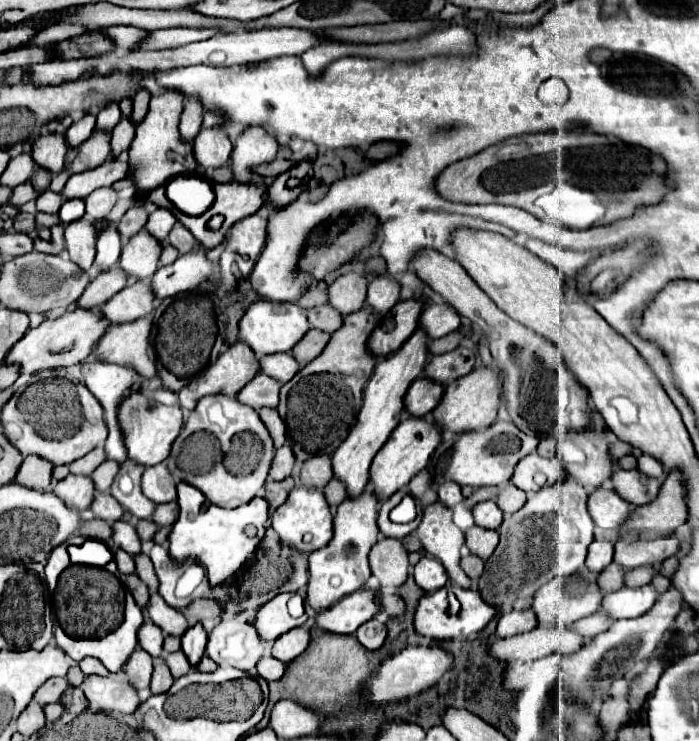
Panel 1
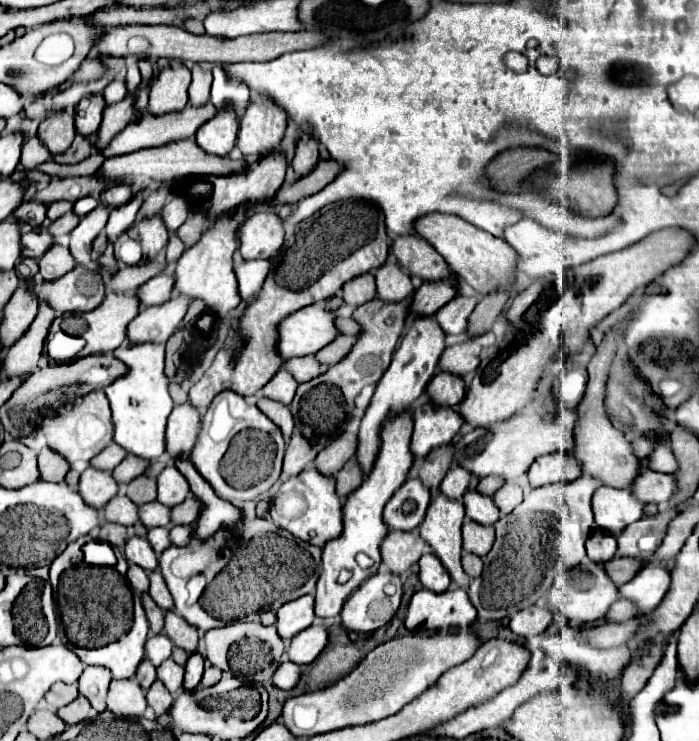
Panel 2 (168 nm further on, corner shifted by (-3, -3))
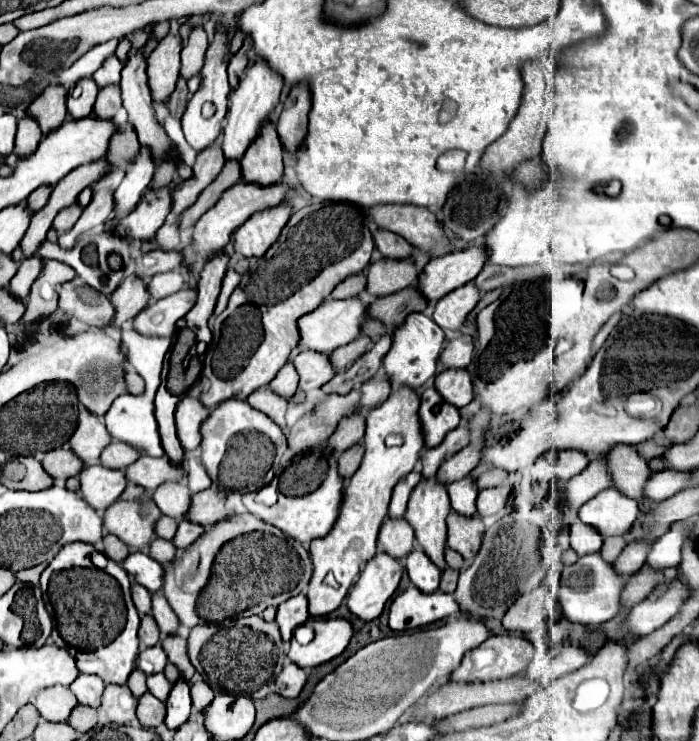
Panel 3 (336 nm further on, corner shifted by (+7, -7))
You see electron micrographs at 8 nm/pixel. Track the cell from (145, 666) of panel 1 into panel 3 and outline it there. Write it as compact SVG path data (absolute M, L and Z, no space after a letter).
M134 669L132 675L128 677L126 685L130 687L130 691L132 691L134 697L142 697L146 693L146 675L140 669Z

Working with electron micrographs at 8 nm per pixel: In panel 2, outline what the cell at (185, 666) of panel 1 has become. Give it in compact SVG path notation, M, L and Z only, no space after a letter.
M166 659L158 669L158 681L164 683L164 687L172 693L174 699L182 693L182 679L184 679L184 667L176 665L172 659Z

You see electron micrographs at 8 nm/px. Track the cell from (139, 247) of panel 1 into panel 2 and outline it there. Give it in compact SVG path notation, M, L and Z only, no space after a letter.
M160 213L138 219L134 227L138 229L138 235L140 235L140 245L142 245L142 255L144 255L142 259L144 261L154 259L162 251L162 247L166 247L168 237L170 237Z

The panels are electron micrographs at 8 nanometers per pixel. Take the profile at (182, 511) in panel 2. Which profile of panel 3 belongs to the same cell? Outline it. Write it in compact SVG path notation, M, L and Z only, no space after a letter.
M206 489L192 495L192 507L188 515L184 515L186 521L198 525L212 525L226 517L228 517L228 509L224 507L224 499L220 499L220 495L214 489Z

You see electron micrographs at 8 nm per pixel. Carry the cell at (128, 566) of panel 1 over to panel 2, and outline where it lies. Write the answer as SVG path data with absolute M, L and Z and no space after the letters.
M130 565L128 569L128 581L130 585L138 591L138 593L148 593L148 587L150 587L150 579L148 579L148 573L142 571L142 567L134 567Z

